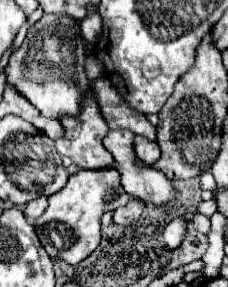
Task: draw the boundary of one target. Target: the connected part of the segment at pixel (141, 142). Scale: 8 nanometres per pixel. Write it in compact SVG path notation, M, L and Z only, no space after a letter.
M134 136L134 144L132 146L134 146L134 154L146 164L154 164L162 154L162 150L160 150L156 140L152 142L152 140L142 138L142 136Z

